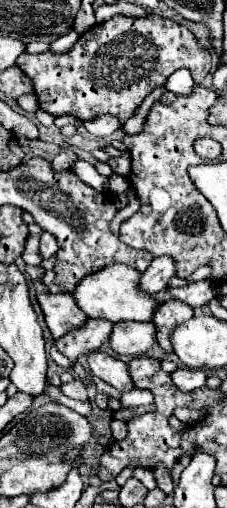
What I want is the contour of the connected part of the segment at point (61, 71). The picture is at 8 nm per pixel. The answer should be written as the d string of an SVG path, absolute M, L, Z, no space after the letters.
M113 16L83 32L71 50L63 54L23 54L17 68L33 82L43 112L51 116L73 114L79 120L111 114L125 124L143 98L153 88L163 86L175 70L191 70L195 84L199 84L211 70L211 52L173 20L161 16Z

